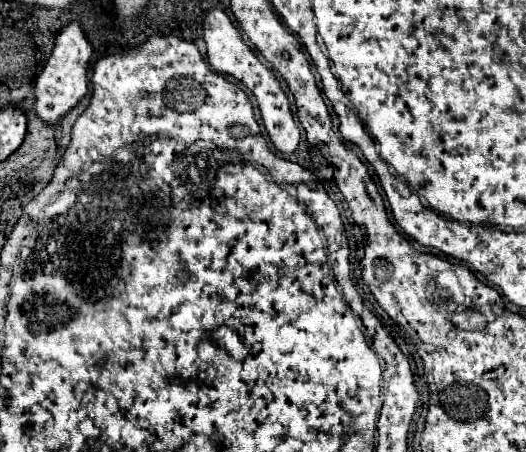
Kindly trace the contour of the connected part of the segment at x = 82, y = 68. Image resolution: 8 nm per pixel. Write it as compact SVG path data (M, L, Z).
M76 22L68 24L56 36L56 46L54 46L44 70L34 80L34 96L36 96L34 112L44 124L54 126L62 116L66 116L86 96L86 92L88 92L86 72L88 72L90 56L92 56L92 46L84 38L80 24L76 24Z

